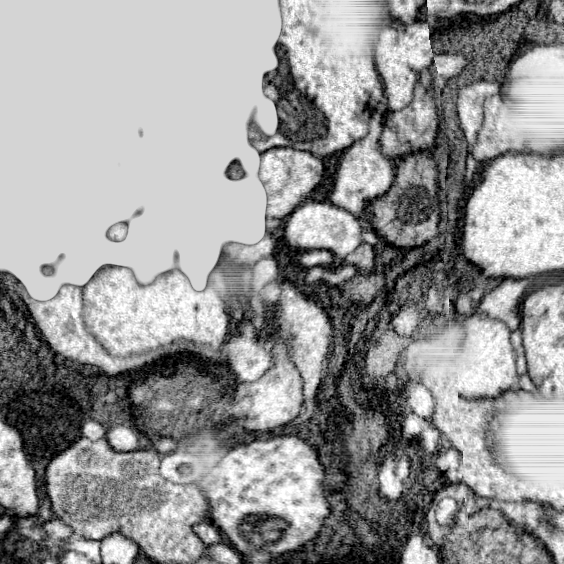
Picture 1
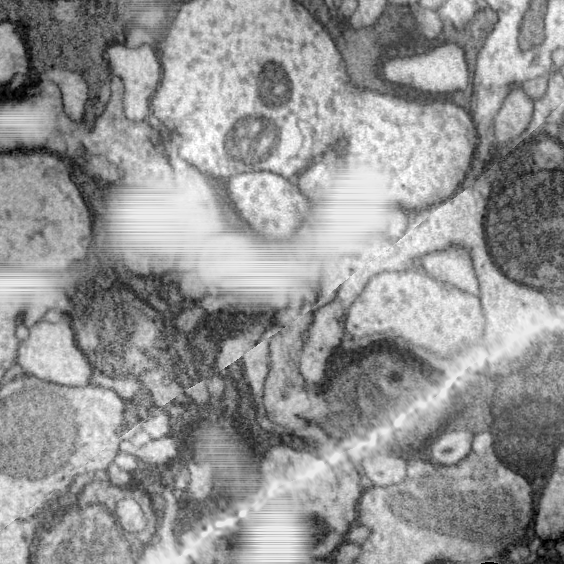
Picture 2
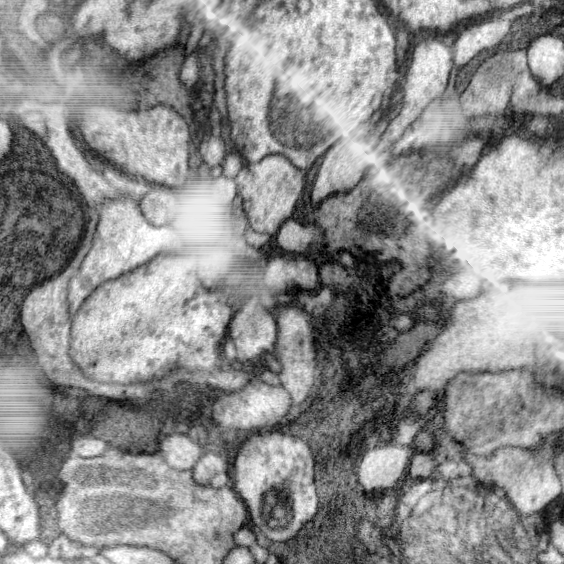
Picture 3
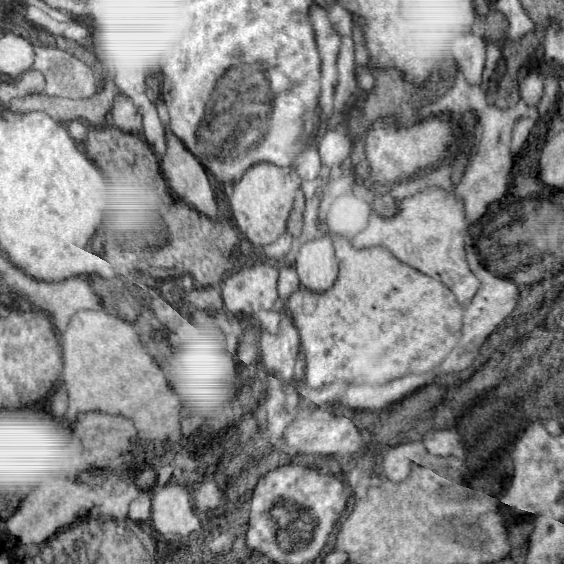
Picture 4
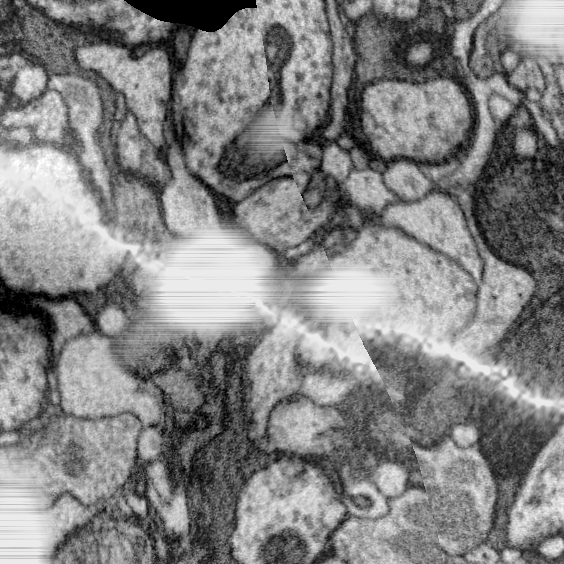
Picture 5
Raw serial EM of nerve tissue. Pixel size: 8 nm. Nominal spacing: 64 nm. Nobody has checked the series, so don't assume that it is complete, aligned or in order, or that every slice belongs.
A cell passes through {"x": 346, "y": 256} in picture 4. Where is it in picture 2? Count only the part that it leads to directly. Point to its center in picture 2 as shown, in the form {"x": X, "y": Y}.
{"x": 406, "y": 304}

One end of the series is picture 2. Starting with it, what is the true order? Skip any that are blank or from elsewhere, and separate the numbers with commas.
2, 1, 5, 3, 4

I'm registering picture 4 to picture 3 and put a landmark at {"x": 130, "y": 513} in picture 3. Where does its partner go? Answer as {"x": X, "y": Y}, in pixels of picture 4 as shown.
{"x": 452, "y": 530}

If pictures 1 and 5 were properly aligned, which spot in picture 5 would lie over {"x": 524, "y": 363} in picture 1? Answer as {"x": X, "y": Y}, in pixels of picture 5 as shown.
{"x": 48, "y": 381}

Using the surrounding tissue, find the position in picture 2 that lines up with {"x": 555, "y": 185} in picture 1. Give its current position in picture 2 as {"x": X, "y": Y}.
{"x": 0, "y": 180}

